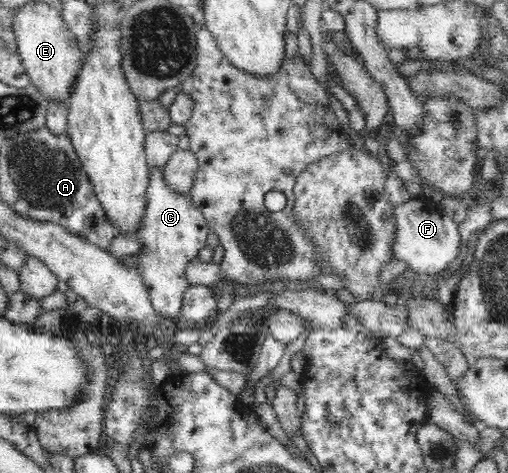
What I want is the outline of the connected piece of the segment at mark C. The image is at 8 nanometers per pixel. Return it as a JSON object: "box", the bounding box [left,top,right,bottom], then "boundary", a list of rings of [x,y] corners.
{"box":[132,165,208,324],"boundary":[[[149,165],[149,188],[146,194],[144,220],[132,234],[139,243],[140,252],[134,253],[136,271],[148,289],[153,307],[166,319],[178,324],[181,318],[182,299],[189,288],[187,266],[206,246],[208,225],[200,209],[194,206],[188,194],[180,194],[168,186],[164,169]]]}

